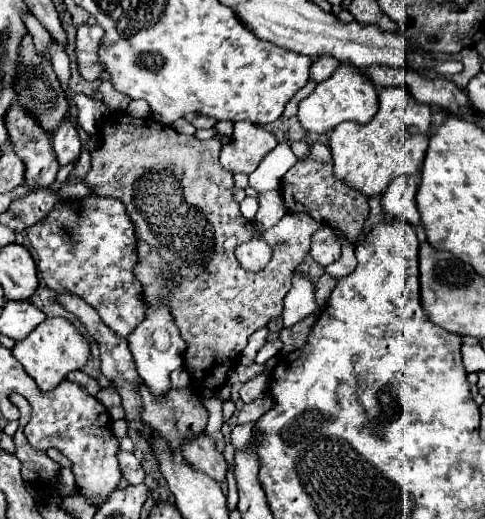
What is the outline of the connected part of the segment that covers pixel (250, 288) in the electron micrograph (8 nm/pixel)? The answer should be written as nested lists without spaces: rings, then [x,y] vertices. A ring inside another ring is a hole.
[[[126,112],[106,116],[100,126],[100,136],[102,148],[92,152],[90,170],[82,178],[68,176],[66,184],[80,182],[88,186],[92,194],[116,198],[126,206],[126,214],[134,222],[138,238],[140,264],[134,268],[136,278],[142,282],[144,296],[152,306],[158,306],[160,302],[168,306],[182,340],[188,344],[184,358],[186,370],[192,376],[194,386],[200,386],[198,390],[202,390],[198,398],[204,398],[206,390],[214,392],[226,382],[230,368],[238,364],[238,356],[248,344],[248,336],[282,314],[282,300],[290,290],[290,276],[294,268],[308,258],[310,238],[324,224],[308,214],[286,214],[280,224],[262,234],[262,240],[272,246],[270,262],[258,272],[244,270],[236,260],[234,250],[254,236],[254,226],[250,226],[250,220],[240,214],[240,206],[232,200],[232,174],[218,162],[222,142],[198,140],[180,134],[170,126],[162,128],[162,124],[152,118],[132,118]],[[164,274],[174,274],[172,284],[166,284]]]

